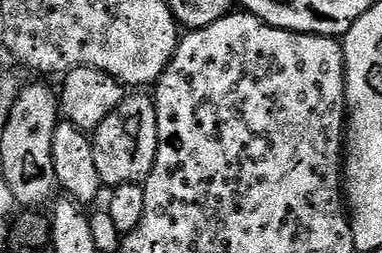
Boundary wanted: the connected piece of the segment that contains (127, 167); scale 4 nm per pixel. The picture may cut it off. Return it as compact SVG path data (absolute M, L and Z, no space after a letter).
M137 91L127 95L103 123L93 130L91 140L95 151L95 168L99 170L102 186L141 185L155 167L159 147L157 138L157 103L152 96L144 97Z

